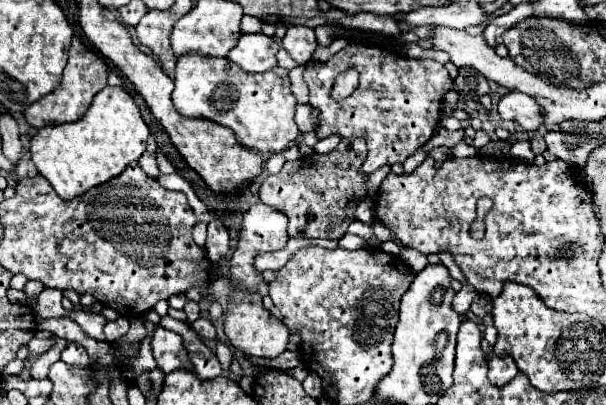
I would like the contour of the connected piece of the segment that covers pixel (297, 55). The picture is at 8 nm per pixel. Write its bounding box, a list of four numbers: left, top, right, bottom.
[282,25,318,65]

